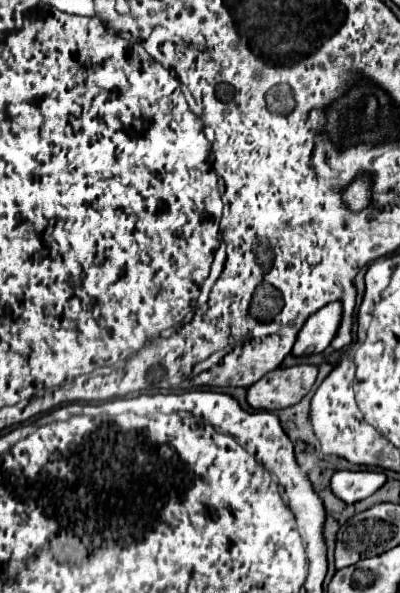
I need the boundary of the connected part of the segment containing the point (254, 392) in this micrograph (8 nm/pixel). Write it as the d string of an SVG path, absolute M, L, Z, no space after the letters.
M297 364L291 368L277 368L265 374L247 390L247 400L253 408L281 410L297 404L315 384L319 368L313 364Z

